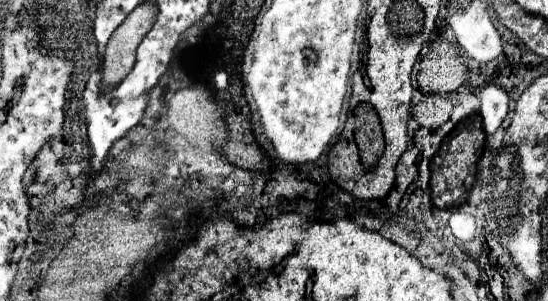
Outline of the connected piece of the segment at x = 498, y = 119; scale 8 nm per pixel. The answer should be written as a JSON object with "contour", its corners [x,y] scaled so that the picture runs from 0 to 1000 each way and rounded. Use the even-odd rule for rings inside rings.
{"contour":[[[891,276],[880,296],[880,349],[876,349],[876,382],[880,409],[891,449],[898,449],[927,382],[927,309],[901,276]]]}

